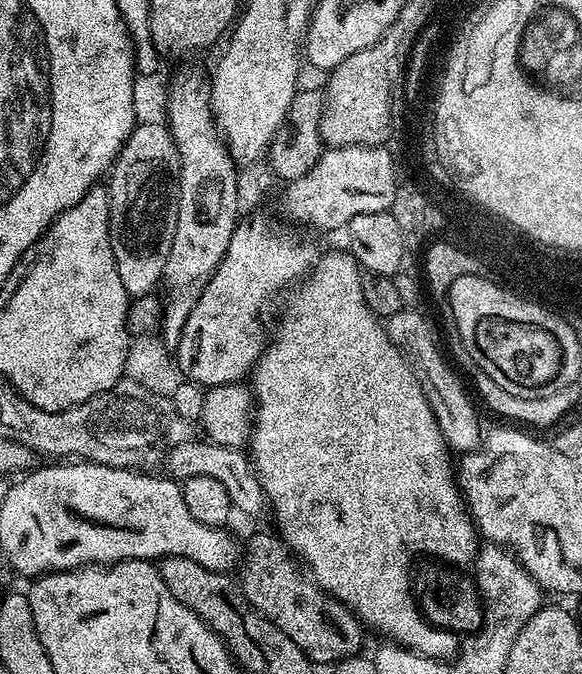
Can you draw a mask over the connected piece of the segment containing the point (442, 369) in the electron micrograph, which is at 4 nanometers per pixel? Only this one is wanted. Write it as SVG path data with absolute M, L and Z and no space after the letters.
M408 306L398 314L387 317L386 327L388 337L392 339L393 344L402 349L405 357L413 358L412 356L416 356L414 371L420 381L420 389L425 392L429 401L436 407L436 421L449 449L456 451L457 448L457 453L460 454L471 452L473 448L479 446L482 439L480 420L476 417L476 408L472 405L471 398L464 393L459 378L448 369L448 364L444 361L431 322L422 313L415 312L411 306Z

